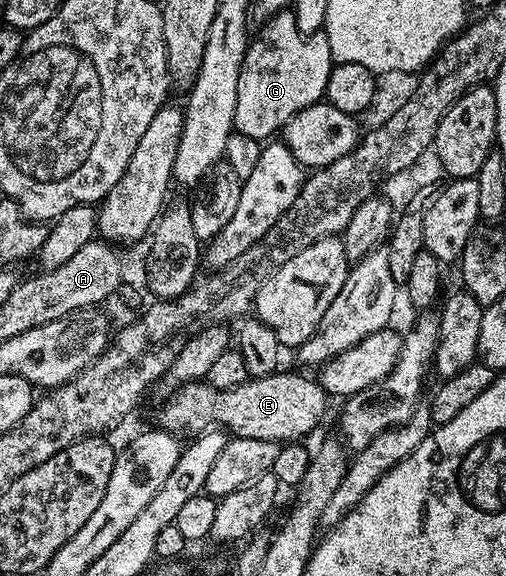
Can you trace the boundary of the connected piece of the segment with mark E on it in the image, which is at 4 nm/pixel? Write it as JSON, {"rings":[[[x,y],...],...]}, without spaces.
{"rings":[[[279,369],[273,375],[259,379],[247,379],[244,385],[236,385],[227,391],[218,391],[205,381],[184,383],[178,392],[162,407],[161,430],[175,437],[193,437],[214,428],[225,429],[239,439],[274,441],[281,445],[302,441],[309,431],[318,427],[326,415],[326,390],[317,378],[297,375],[294,371]]]}

